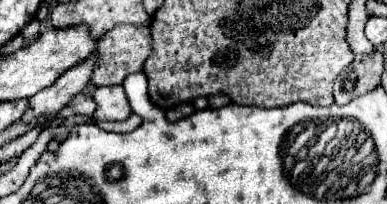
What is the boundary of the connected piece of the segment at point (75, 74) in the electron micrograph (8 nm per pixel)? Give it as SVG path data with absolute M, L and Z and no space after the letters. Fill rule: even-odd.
M97 52L91 54L87 60L83 60L83 64L77 64L75 68L63 72L51 88L45 88L43 92L37 92L29 100L29 108L25 110L23 120L31 122L33 118L39 118L39 116L51 118L61 108L65 108L65 104L89 84L93 68L97 64L97 58L99 58Z

